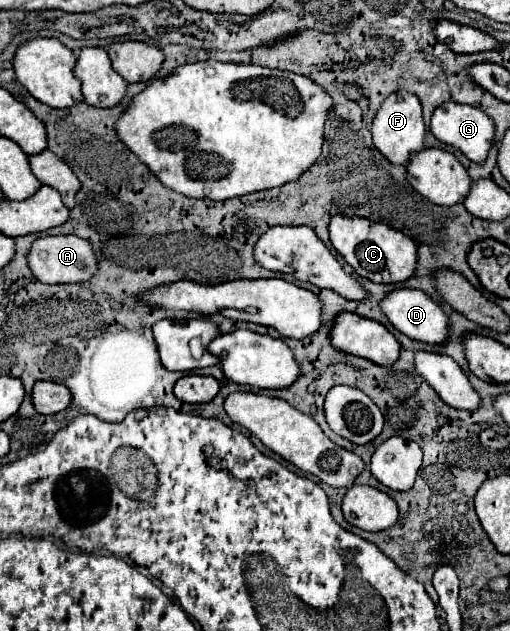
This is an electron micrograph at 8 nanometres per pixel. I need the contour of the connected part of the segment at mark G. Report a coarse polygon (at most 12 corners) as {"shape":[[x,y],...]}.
{"shape":[[445,102],[431,134],[483,162],[493,122],[479,108]]}

